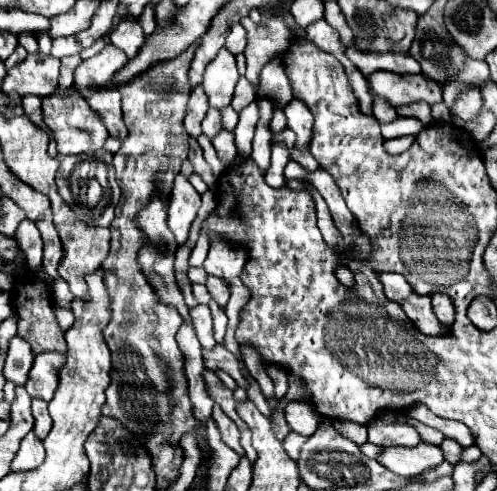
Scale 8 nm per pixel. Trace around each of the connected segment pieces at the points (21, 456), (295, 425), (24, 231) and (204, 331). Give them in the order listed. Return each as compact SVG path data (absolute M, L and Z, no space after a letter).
M29 432L23 442L21 442L21 448L15 456L15 460L11 462L11 470L19 472L19 470L35 470L39 468L39 464L45 460L45 448L43 448L43 442L33 434Z
M287 402L285 406L285 420L289 424L291 430L299 432L299 434L313 434L317 430L319 424L319 414L315 414L315 410L311 410L311 404L303 404L303 402Z
M24 219L13 238L17 240L17 246L23 250L25 258L27 258L27 266L31 270L35 270L35 266L41 266L43 252L41 252L41 234L39 234L37 226L31 220Z
M203 304L191 308L191 318L193 318L193 328L197 332L197 338L205 350L211 350L217 342L213 338L213 316L211 310Z

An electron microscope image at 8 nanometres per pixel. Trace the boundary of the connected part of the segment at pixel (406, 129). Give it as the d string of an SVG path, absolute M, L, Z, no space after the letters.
M397 118L389 124L381 126L381 134L385 138L399 138L399 136L411 136L417 134L423 128L423 124L417 118Z

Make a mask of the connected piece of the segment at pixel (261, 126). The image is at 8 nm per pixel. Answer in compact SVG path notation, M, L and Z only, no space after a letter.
M261 100L259 108L261 108L261 118L257 122L251 158L261 168L261 172L267 172L269 164L271 164L271 130L269 130L269 120L271 120L271 112L273 112L273 104L267 102L267 100Z

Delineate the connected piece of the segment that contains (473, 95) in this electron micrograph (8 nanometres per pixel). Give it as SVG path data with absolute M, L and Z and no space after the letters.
M467 88L463 94L459 94L455 106L453 106L453 114L461 116L465 122L475 120L475 116L481 110L481 92L477 88Z

